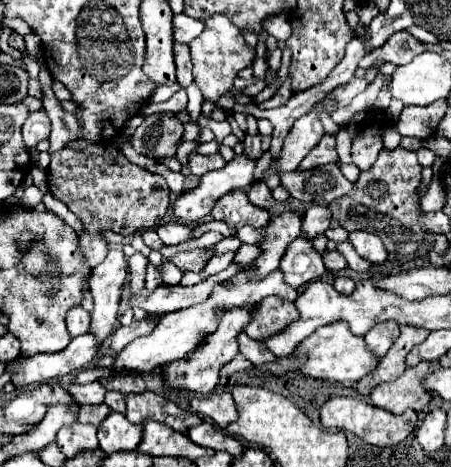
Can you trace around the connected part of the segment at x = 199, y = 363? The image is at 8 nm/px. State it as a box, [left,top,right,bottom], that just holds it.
[161,305,255,395]

